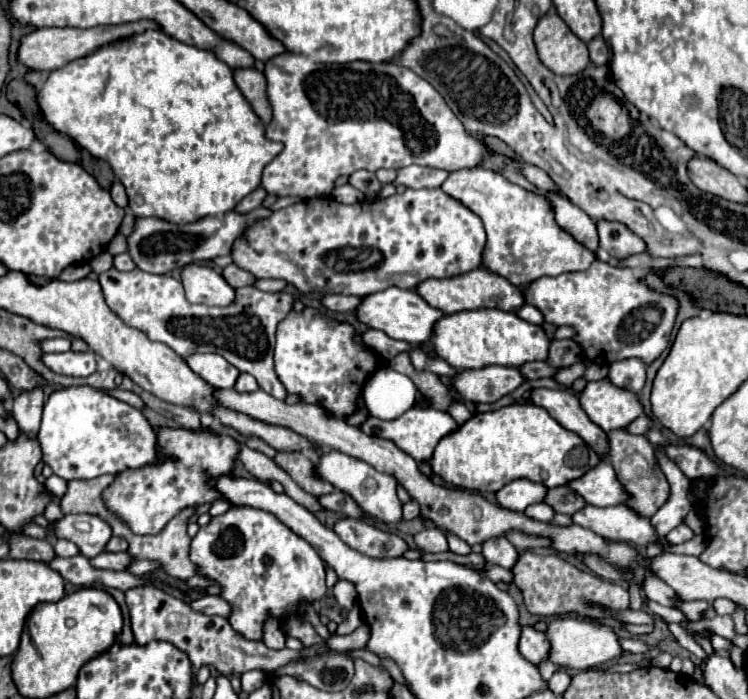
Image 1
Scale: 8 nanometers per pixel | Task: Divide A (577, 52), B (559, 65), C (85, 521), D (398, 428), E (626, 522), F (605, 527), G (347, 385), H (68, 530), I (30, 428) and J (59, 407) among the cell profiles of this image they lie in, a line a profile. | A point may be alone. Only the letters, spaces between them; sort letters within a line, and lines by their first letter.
A B
C H
D
E F
G
I
J

